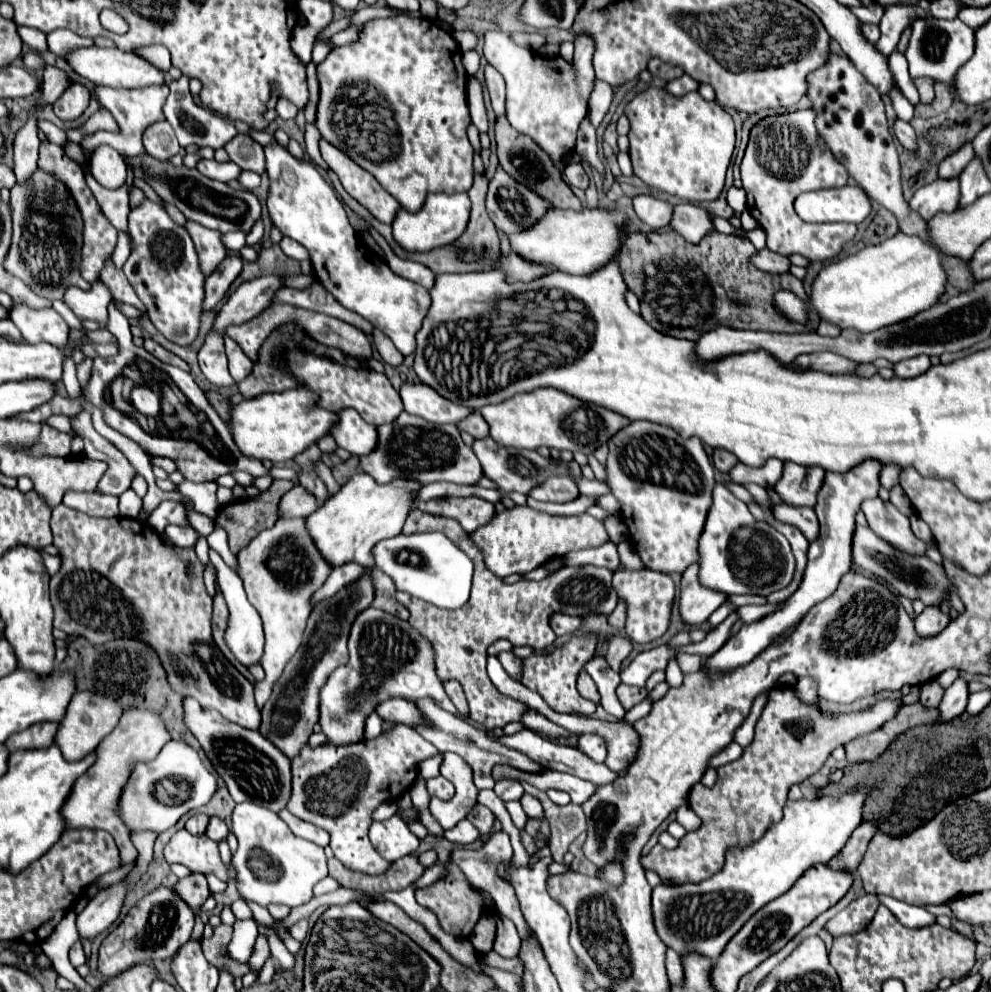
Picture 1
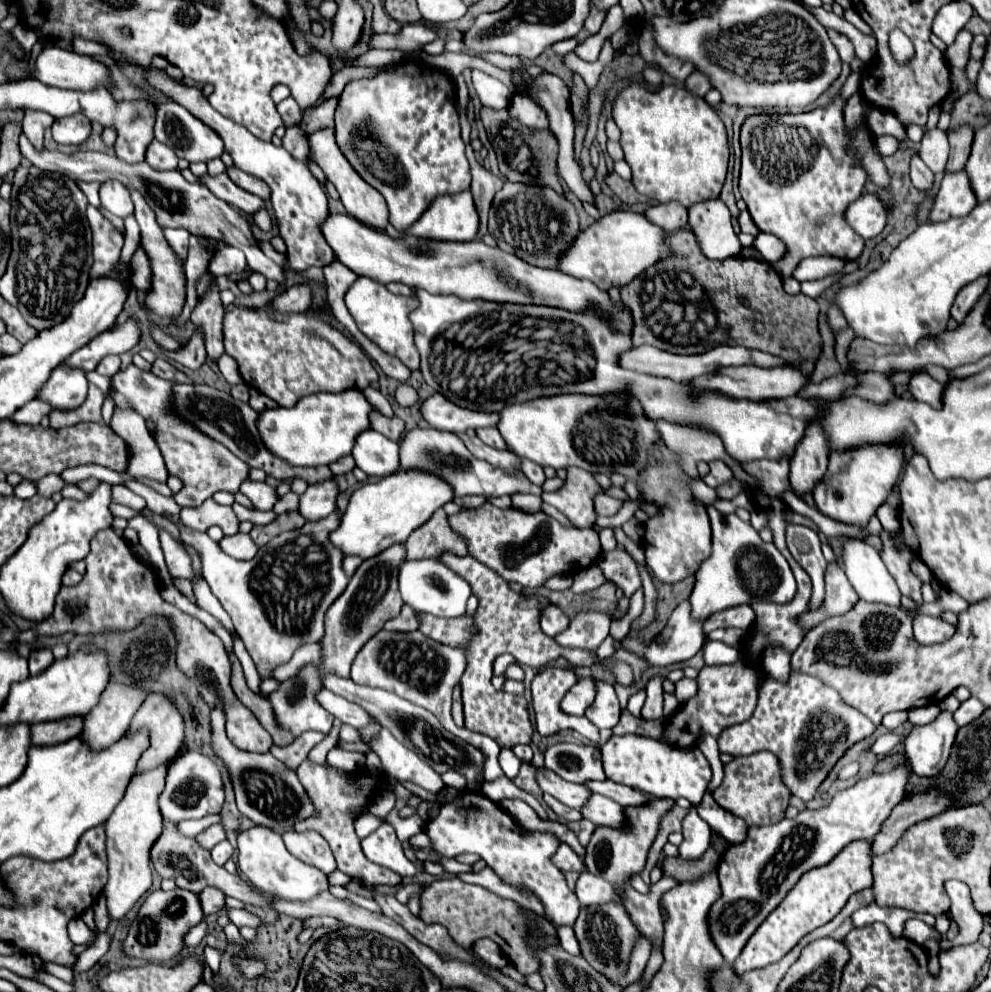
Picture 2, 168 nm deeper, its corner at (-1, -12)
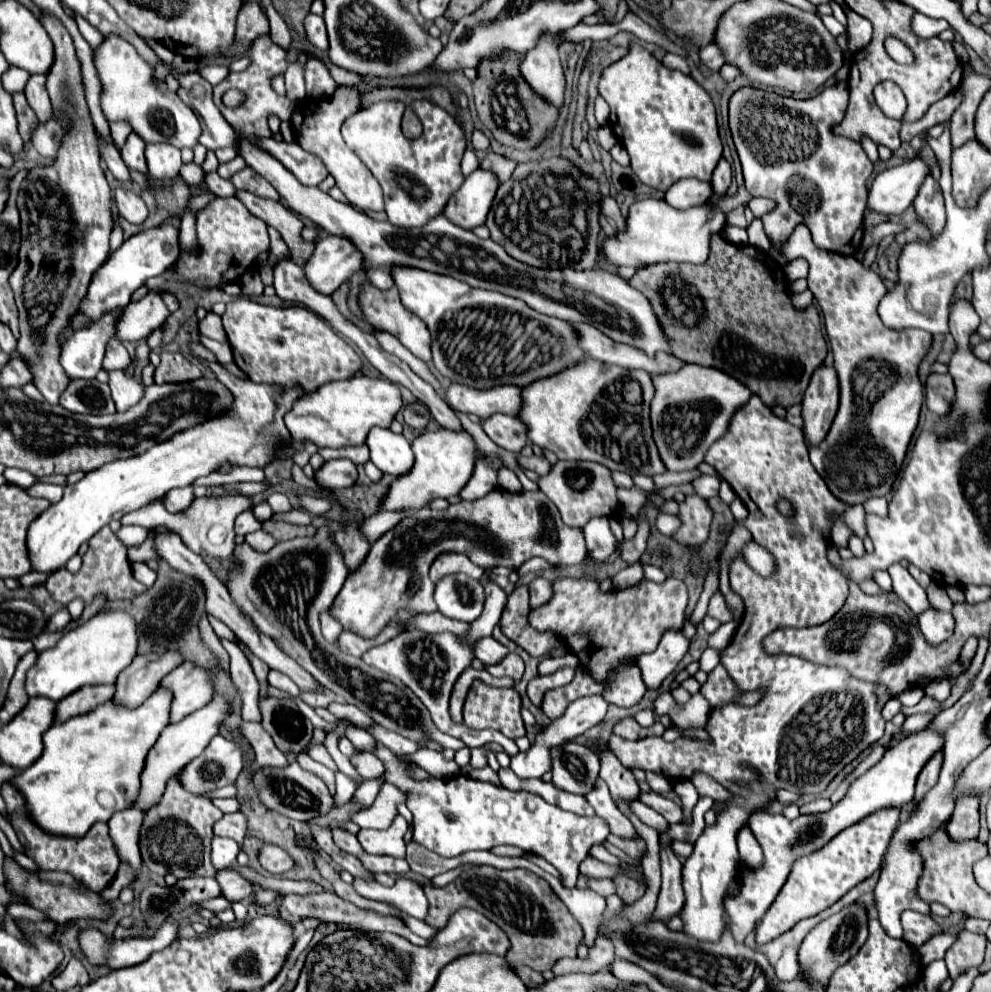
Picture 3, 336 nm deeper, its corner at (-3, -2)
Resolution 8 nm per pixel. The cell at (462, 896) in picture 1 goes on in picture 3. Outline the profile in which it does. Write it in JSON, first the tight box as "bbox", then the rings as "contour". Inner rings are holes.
{"bbox":[424,865,584,973],"contour":[[[484,865],[480,869],[462,873],[446,887],[426,885],[424,893],[430,903],[428,915],[424,919],[428,925],[442,929],[444,925],[448,925],[452,913],[456,913],[458,909],[474,909],[494,921],[508,935],[508,963],[528,965],[540,973],[548,971],[562,957],[576,957],[576,947],[584,937],[582,927],[570,915],[566,905],[550,891],[548,883],[528,869],[500,871]]]}

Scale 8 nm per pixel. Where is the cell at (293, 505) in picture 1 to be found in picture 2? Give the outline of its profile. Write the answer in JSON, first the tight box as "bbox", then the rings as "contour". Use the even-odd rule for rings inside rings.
{"bbox":[300,477,340,521],"contour":[[[334,477],[310,485],[306,493],[300,497],[300,515],[308,521],[328,517],[336,509],[338,493],[340,489]]]}

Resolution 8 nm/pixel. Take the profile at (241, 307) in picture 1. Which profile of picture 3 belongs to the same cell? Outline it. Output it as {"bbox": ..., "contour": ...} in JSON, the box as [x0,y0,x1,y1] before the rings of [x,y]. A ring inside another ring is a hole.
{"bbox":[306,235,360,295],"contour":[[[330,235],[316,243],[314,253],[308,259],[306,277],[318,293],[330,295],[360,267],[360,253],[346,239]]]}

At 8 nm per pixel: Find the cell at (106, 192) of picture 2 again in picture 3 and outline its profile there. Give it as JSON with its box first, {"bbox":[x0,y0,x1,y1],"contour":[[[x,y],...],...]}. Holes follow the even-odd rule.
{"bbox":[114,189,148,223],"contour":[[[116,189],[114,191],[114,203],[118,207],[120,217],[124,217],[130,223],[142,223],[148,215],[148,209],[144,205],[144,201],[140,199],[140,195],[128,191],[128,189]]]}

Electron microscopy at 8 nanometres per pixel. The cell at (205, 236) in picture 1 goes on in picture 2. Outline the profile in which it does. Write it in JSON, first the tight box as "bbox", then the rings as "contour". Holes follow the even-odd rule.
{"bbox":[190,285,224,361],"contour":[[[212,285],[210,291],[206,293],[206,297],[198,301],[198,305],[196,305],[196,309],[192,311],[192,317],[190,317],[192,323],[196,325],[196,329],[202,331],[206,353],[212,361],[218,355],[224,353],[222,317],[224,317],[224,309],[222,309],[222,303],[220,303],[218,285]]]}

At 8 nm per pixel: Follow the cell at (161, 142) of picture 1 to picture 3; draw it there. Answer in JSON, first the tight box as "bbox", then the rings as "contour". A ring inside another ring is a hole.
{"bbox":[146,143,180,179],"contour":[[[150,143],[146,145],[146,163],[154,179],[172,179],[180,173],[180,149],[168,143]]]}

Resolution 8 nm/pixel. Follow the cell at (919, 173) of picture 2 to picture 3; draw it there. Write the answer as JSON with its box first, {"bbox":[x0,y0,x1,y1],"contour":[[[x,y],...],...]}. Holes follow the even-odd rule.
{"bbox":[914,175,946,235],"contour":[[[928,175],[924,179],[924,185],[920,185],[920,193],[916,195],[914,207],[920,221],[930,227],[932,235],[938,235],[944,227],[946,215],[944,215],[944,197],[940,185],[932,175]]]}

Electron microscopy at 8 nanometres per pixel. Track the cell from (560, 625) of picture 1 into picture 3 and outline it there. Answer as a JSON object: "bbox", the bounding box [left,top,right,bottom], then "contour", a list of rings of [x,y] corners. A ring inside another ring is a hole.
{"bbox":[530,577,552,609],"contour":[[[536,577],[530,583],[530,607],[536,609],[540,605],[546,605],[552,599],[552,583],[544,577]]]}

